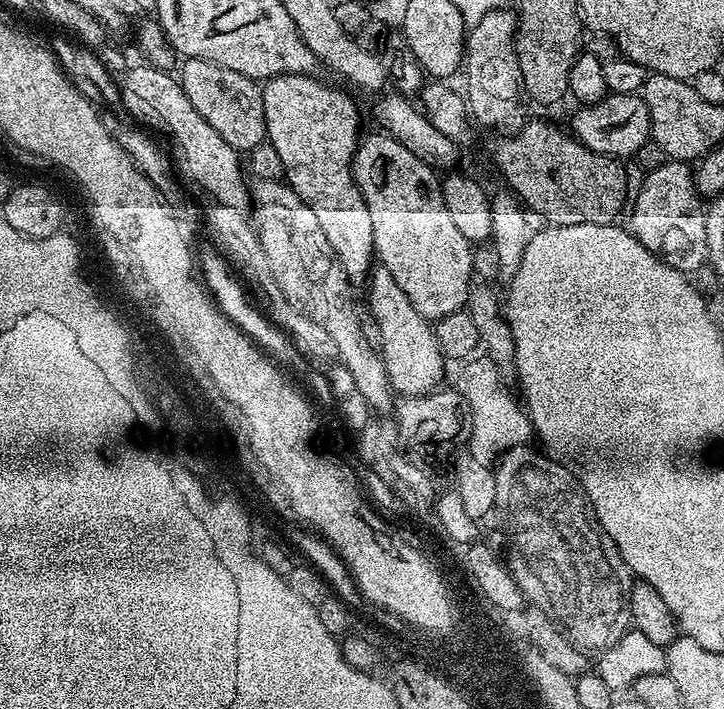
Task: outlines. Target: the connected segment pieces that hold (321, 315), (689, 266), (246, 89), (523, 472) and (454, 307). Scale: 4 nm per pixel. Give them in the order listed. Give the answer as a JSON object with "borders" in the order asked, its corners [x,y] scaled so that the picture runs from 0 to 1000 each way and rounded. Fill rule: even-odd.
{"borders":[[[[391,252],[354,254],[345,265],[345,309],[354,324],[354,334],[362,341],[362,353],[367,353],[367,364],[373,364],[373,381],[384,409],[395,420],[395,426],[405,432],[409,443],[420,444],[431,457],[438,457],[453,472],[456,484],[464,489],[463,506],[483,522],[489,539],[494,544],[500,561],[506,561],[510,577],[515,583],[540,583],[544,575],[544,553],[540,539],[533,528],[533,516],[523,495],[515,484],[503,475],[504,458],[497,457],[492,447],[492,434],[486,430],[486,406],[479,386],[464,368],[461,353],[456,353],[456,341],[450,330],[445,330],[445,319],[439,319],[439,306],[434,296],[417,285],[417,279],[405,265],[398,264]]],[[[923,226],[891,247],[887,265],[876,285],[870,326],[892,353],[912,362],[919,372],[938,384],[957,386],[974,377],[978,364],[975,347],[975,298],[970,278],[961,268],[957,238],[942,226]]],[[[258,82],[247,92],[246,111],[257,138],[268,148],[268,155],[312,195],[312,200],[325,214],[340,217],[356,206],[370,190],[367,161],[365,159],[365,126],[355,114],[329,104],[312,93],[301,93],[279,82]],[[254,89],[254,92],[251,92]]],[[[722,629],[720,632],[704,633],[704,636],[691,643],[682,660],[686,680],[686,705],[682,722],[685,728],[686,725],[691,726],[691,733],[696,738],[695,755],[706,763],[704,780],[709,814],[717,817],[722,829],[728,831],[728,835],[739,842],[743,855],[754,866],[760,870],[767,870],[767,876],[775,883],[773,891],[793,910],[797,918],[805,922],[814,922],[814,920],[829,922],[847,913],[867,889],[870,870],[865,862],[866,841],[876,822],[876,814],[865,798],[858,779],[848,770],[847,760],[837,753],[837,748],[833,748],[830,739],[826,736],[826,731],[820,725],[820,714],[815,708],[812,698],[804,691],[804,685],[798,680],[794,669],[782,656],[775,654],[772,649],[764,646],[761,642],[753,640],[744,630],[740,630],[742,633],[735,630]]],[[[504,190],[493,203],[492,217],[486,223],[486,248],[506,285],[506,296],[511,296],[511,319],[517,324],[517,361],[523,377],[539,381],[544,398],[550,398],[555,408],[555,415],[566,420],[566,432],[572,432],[572,437],[577,437],[577,443],[583,443],[587,451],[601,454],[616,443],[627,443],[642,433],[653,386],[655,350],[628,322],[627,312],[616,296],[604,244],[572,223],[572,217],[566,217],[566,212],[561,212],[561,206],[555,206],[555,200],[550,200],[543,192],[523,190]]]]}

